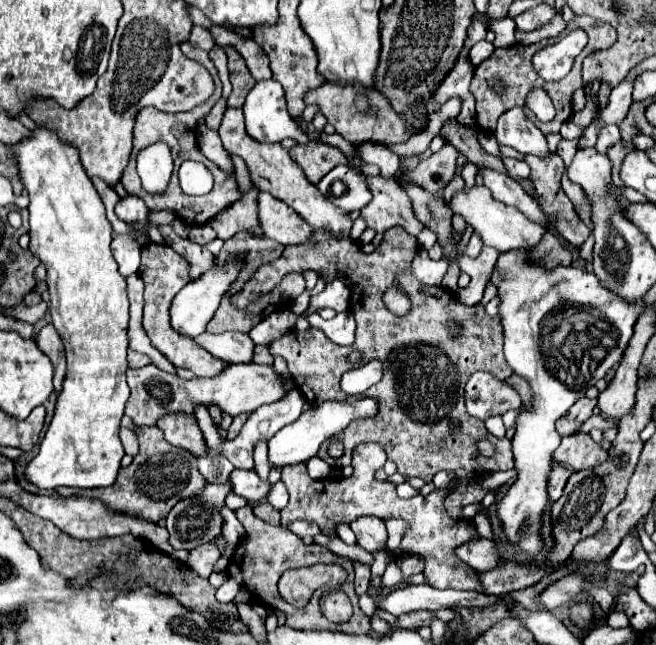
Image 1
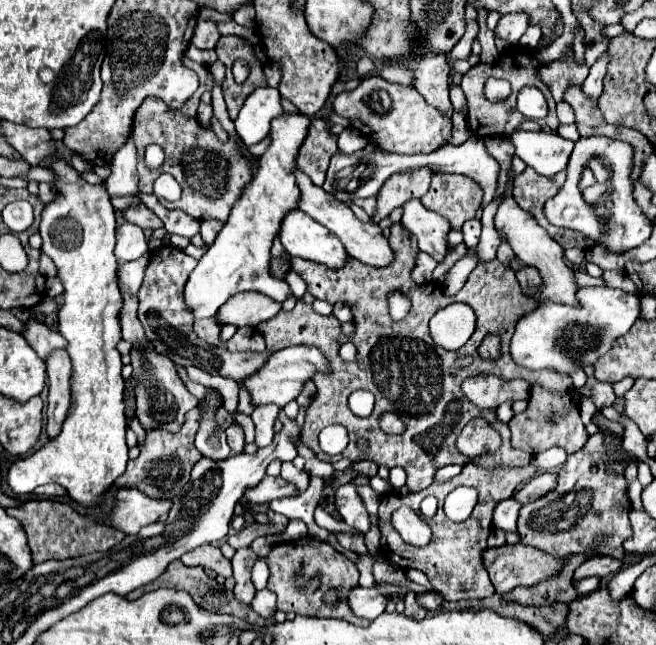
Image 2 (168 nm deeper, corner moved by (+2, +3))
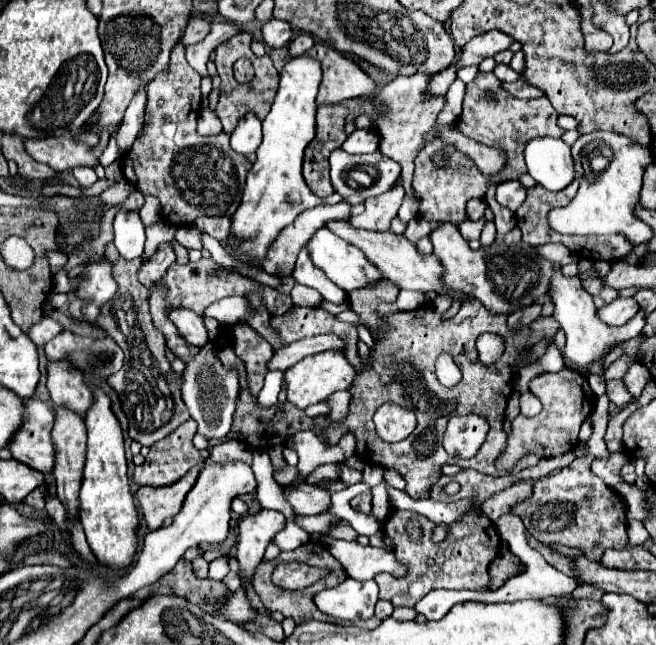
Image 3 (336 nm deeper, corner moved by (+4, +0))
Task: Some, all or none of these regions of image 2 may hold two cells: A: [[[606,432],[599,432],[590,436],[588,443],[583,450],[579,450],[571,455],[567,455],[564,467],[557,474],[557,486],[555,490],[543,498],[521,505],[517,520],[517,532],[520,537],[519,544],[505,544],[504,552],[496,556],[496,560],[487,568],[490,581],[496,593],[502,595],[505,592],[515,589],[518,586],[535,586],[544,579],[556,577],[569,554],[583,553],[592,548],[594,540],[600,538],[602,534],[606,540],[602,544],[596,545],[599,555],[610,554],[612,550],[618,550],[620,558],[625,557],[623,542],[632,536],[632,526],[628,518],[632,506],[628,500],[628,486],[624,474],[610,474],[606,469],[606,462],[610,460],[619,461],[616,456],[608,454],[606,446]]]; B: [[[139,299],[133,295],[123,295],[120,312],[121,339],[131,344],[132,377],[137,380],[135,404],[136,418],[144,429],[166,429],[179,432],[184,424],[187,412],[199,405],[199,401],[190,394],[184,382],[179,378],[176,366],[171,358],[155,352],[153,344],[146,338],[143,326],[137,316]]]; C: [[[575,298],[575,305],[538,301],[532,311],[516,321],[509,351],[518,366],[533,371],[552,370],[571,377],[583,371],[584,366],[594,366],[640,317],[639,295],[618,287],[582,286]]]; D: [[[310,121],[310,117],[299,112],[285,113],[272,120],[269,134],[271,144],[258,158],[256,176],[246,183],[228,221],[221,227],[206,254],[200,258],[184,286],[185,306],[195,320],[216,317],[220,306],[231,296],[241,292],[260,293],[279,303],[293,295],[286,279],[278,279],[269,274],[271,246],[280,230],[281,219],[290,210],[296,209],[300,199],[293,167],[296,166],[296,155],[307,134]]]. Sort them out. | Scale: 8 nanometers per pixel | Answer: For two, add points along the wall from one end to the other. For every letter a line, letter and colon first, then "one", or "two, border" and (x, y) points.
A: two, border (520, 543), (543, 550), (565, 558)
B: one
C: one
D: one

